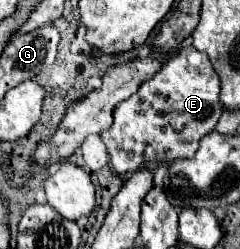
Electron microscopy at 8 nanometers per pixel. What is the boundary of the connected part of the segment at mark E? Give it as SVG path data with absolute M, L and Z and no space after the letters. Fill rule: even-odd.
M192 46L178 50L134 96L114 108L112 128L100 134L108 148L112 170L126 176L156 162L194 156L200 138L214 130L222 112L220 80L208 56Z

